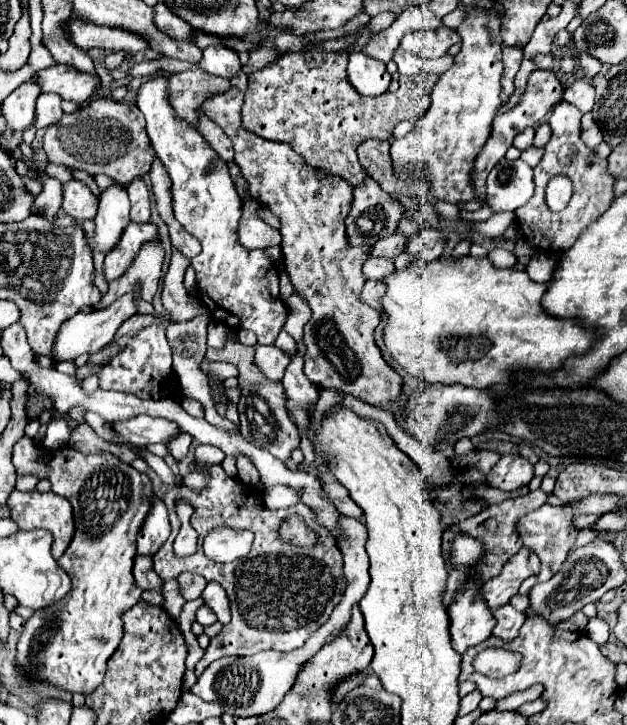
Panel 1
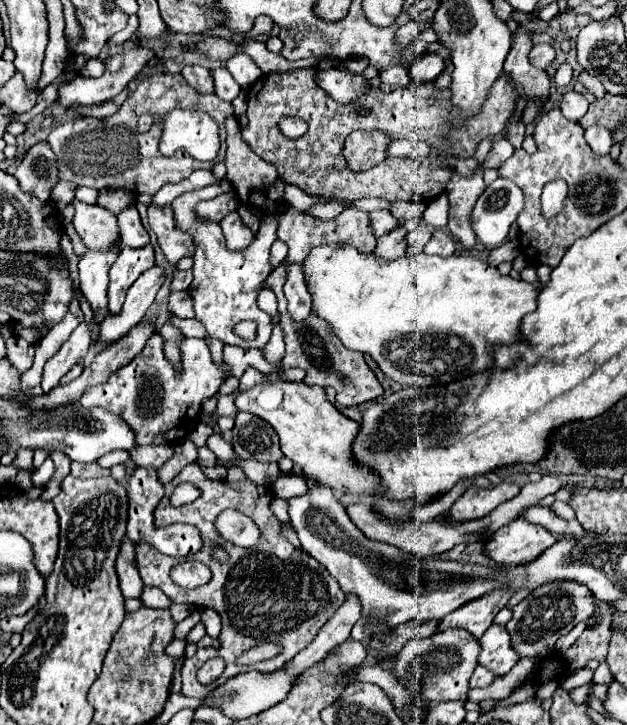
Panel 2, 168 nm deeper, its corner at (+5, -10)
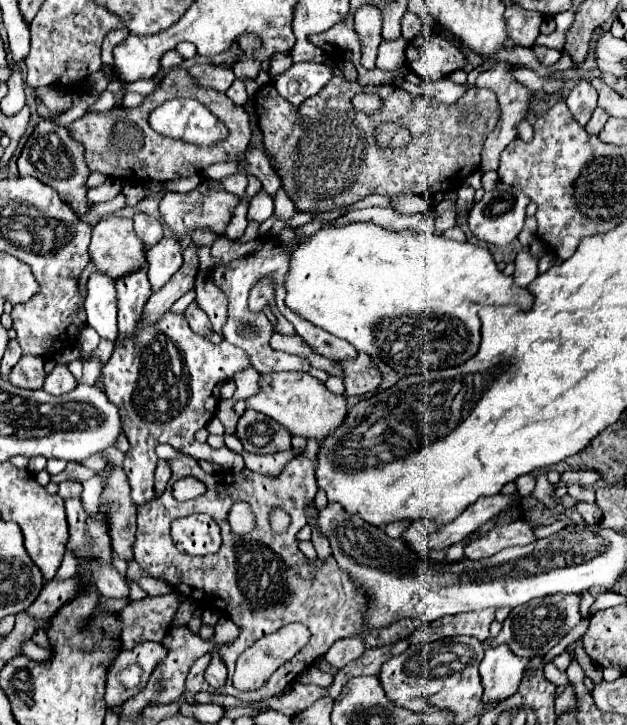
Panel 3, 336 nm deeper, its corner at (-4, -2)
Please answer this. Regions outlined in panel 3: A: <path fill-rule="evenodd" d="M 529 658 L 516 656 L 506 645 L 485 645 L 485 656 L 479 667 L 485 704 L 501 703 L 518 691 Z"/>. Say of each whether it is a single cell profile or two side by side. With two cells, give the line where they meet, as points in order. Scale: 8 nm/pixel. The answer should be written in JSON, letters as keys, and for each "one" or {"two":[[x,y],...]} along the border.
{"A":"one"}

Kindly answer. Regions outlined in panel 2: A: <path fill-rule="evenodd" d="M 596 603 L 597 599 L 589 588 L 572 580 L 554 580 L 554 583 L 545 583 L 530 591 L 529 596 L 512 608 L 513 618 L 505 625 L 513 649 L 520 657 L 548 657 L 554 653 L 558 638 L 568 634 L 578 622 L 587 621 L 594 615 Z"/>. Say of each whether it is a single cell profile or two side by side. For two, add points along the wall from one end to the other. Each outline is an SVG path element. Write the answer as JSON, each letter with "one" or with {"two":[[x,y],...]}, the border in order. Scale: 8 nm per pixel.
{"A":"one"}

